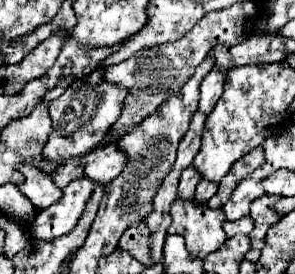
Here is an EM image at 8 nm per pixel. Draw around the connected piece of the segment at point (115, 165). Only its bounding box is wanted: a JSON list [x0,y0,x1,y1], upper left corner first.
[85,143,129,183]

